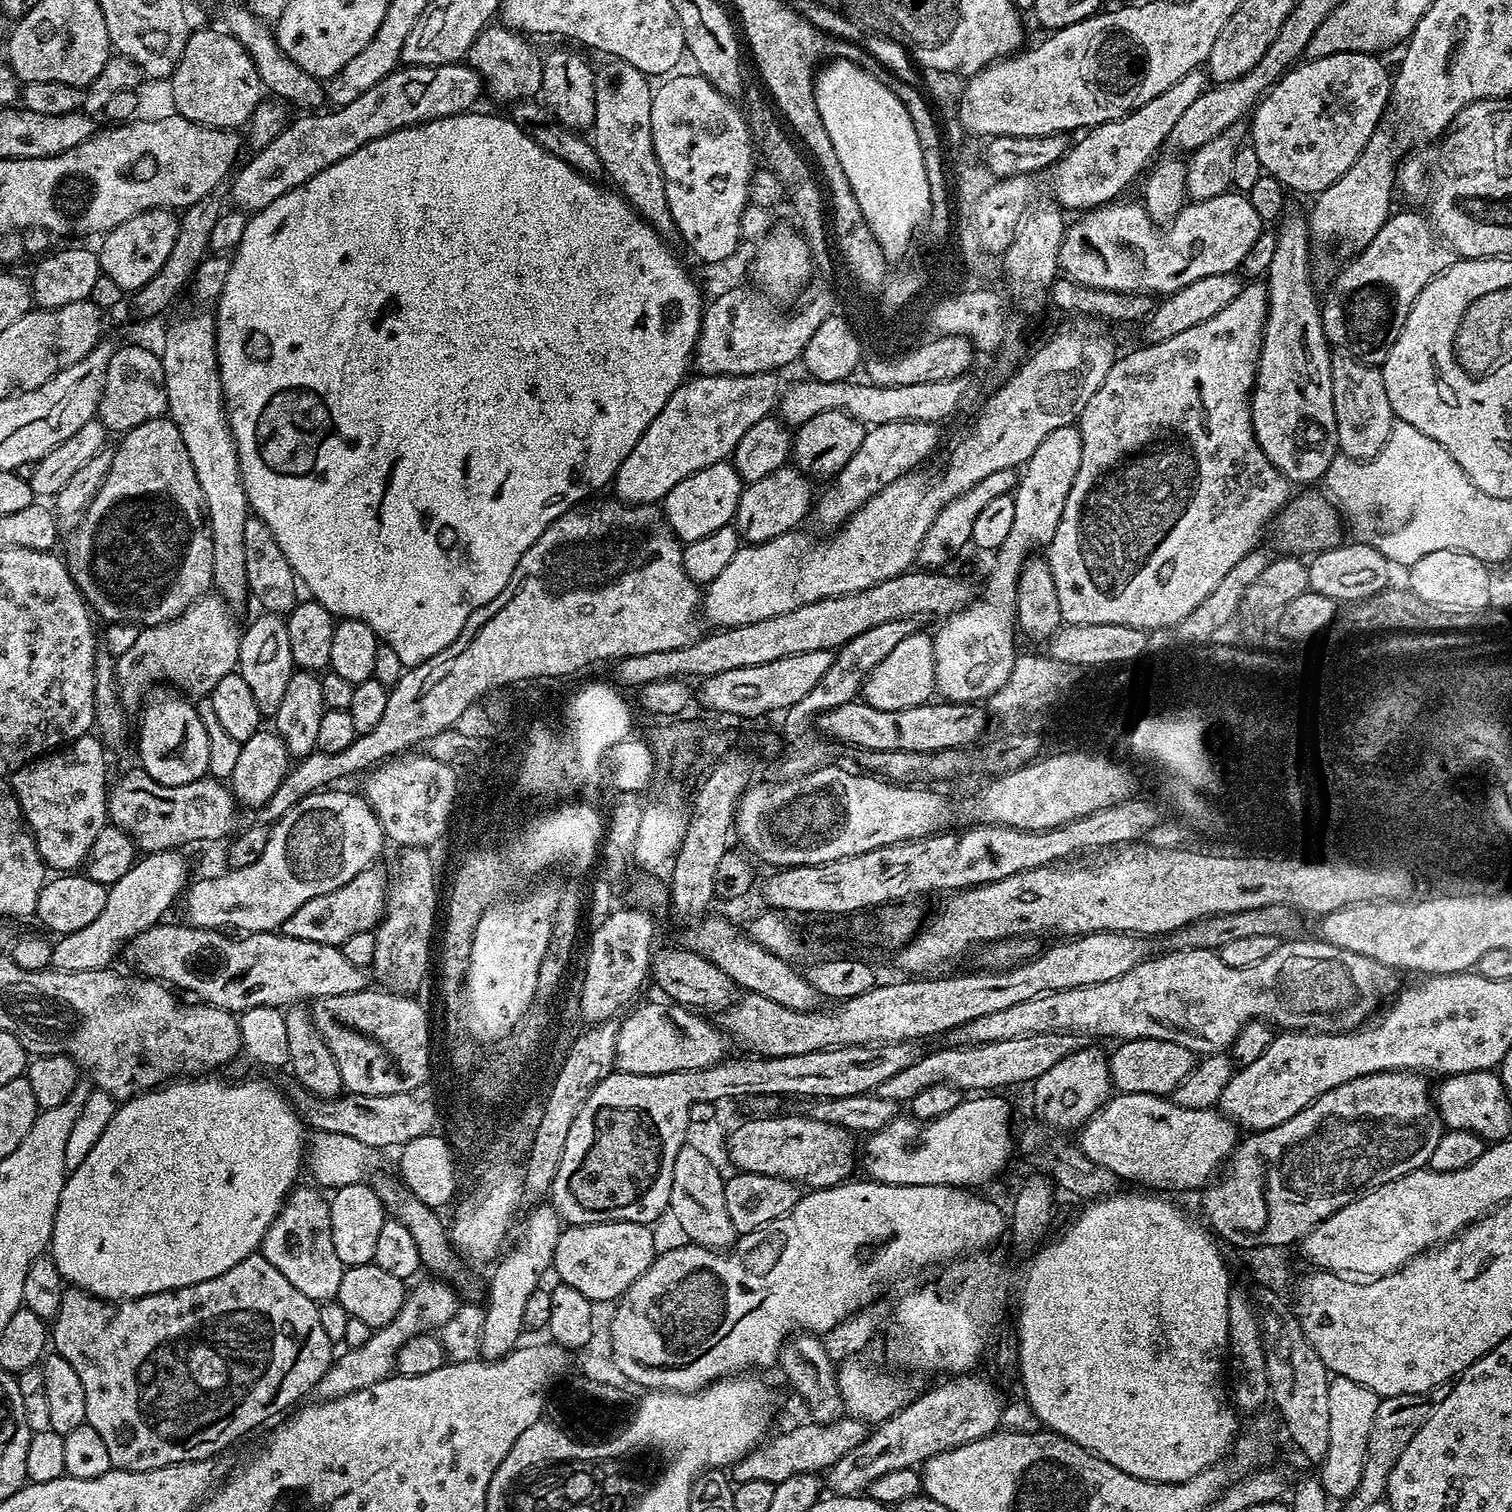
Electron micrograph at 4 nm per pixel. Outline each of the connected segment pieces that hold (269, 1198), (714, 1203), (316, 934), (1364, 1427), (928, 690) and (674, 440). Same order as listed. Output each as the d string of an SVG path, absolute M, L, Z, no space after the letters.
M208 1074L203 1078L180 1078L123 1101L117 1107L120 1109L109 1118L108 1125L101 1130L100 1137L93 1142L92 1149L85 1154L84 1161L73 1172L71 1169L62 1186L62 1198L58 1198L50 1245L52 1260L58 1266L61 1278L71 1287L86 1290L101 1300L133 1300L182 1286L194 1286L198 1282L206 1282L206 1278L218 1278L218 1274L226 1274L230 1266L238 1266L242 1258L253 1255L263 1245L266 1230L288 1199L289 1192L297 1187L300 1168L302 1172L305 1167L306 1124L300 1113L294 1110L289 1097L287 1100L270 1081L240 1080L231 1084L218 1077Z
M681 1145L671 1174L668 1211L679 1221L689 1243L724 1250L735 1243L738 1234L726 1209L725 1179L718 1174L717 1168L712 1160L695 1148Z
M373 866L362 870L346 886L338 886L338 890L330 890L330 894L318 894L310 898L310 902L298 906L290 918L286 918L282 929L284 935L302 938L306 942L322 942L342 946L346 938L354 934L371 932L380 923L384 915L386 901L390 891L390 880L387 875Z
M1333 1375L1328 1381L1329 1390L1329 1446L1327 1455L1319 1465L1318 1479L1321 1487L1333 1501L1343 1502L1355 1492L1358 1478L1362 1478L1362 1466L1366 1458L1366 1438L1370 1434L1370 1422L1374 1422L1374 1410L1378 1410L1381 1397L1350 1378Z
M923 630L912 632L874 670L866 679L862 689L863 703L874 706L874 710L910 710L910 706L929 703L934 696L934 646L932 636Z
M755 372L749 376L702 376L696 374L693 377L693 380L692 377L685 379L684 383L678 386L678 390L674 390L674 394L670 394L670 398L666 402L666 406L662 406L658 418L654 418L654 422L650 422L650 426L646 426L642 438L638 438L638 446L634 446L634 450L630 450L630 454L626 456L626 462L622 462L622 466L618 466L614 481L615 499L623 500L626 504L656 504L663 501L664 496L670 494L670 490L674 490L674 486L678 486L678 482L682 482L682 478L690 478L690 474L698 474L698 470L706 470L706 466L714 466L727 461L738 446L738 442L742 442L742 434L746 434L746 430L750 430L750 426L754 426L754 422L762 422L762 418L773 415L780 403L782 383L780 384L779 375L776 372Z

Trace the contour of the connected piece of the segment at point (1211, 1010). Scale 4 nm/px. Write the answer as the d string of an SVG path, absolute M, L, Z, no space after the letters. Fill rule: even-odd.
M1319 938L1291 940L1277 943L1270 958L1262 958L1262 962L1254 962L1254 966L1241 968L1226 966L1226 962L1220 960L1219 951L1210 948L1168 950L1165 956L1144 959L1138 966L1126 970L1120 978L1110 978L1108 982L1098 982L1094 986L1034 994L1034 998L1026 998L1026 1002L974 1018L951 1030L951 1043L956 1046L985 1044L1030 1034L1085 1032L1088 1036L1113 1036L1116 1042L1158 1038L1178 1042L1178 1046L1186 1046L1193 1054L1216 1054L1227 1049L1241 1024L1251 1019L1266 1020L1277 1029L1294 1032L1350 1032L1373 1015L1372 1007L1379 1002L1380 992L1386 991L1396 980L1397 973L1393 969L1362 954L1342 950Z

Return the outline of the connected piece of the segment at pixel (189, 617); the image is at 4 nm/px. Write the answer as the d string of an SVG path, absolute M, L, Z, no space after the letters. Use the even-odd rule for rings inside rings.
M209 594L192 604L176 620L141 627L134 646L130 646L116 662L116 677L120 681L120 697L125 709L139 709L149 695L147 692L159 680L173 684L176 687L173 689L185 697L204 698L218 682L222 682L222 678L226 678L226 674L237 671L242 628L236 625L232 612L235 612L233 605L223 596Z

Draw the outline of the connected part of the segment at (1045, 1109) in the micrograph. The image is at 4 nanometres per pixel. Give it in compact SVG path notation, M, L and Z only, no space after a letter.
M1077 1047L1032 1082L1032 1106L1042 1124L1056 1130L1079 1129L1104 1104L1111 1093L1111 1080L1103 1055L1094 1048Z

